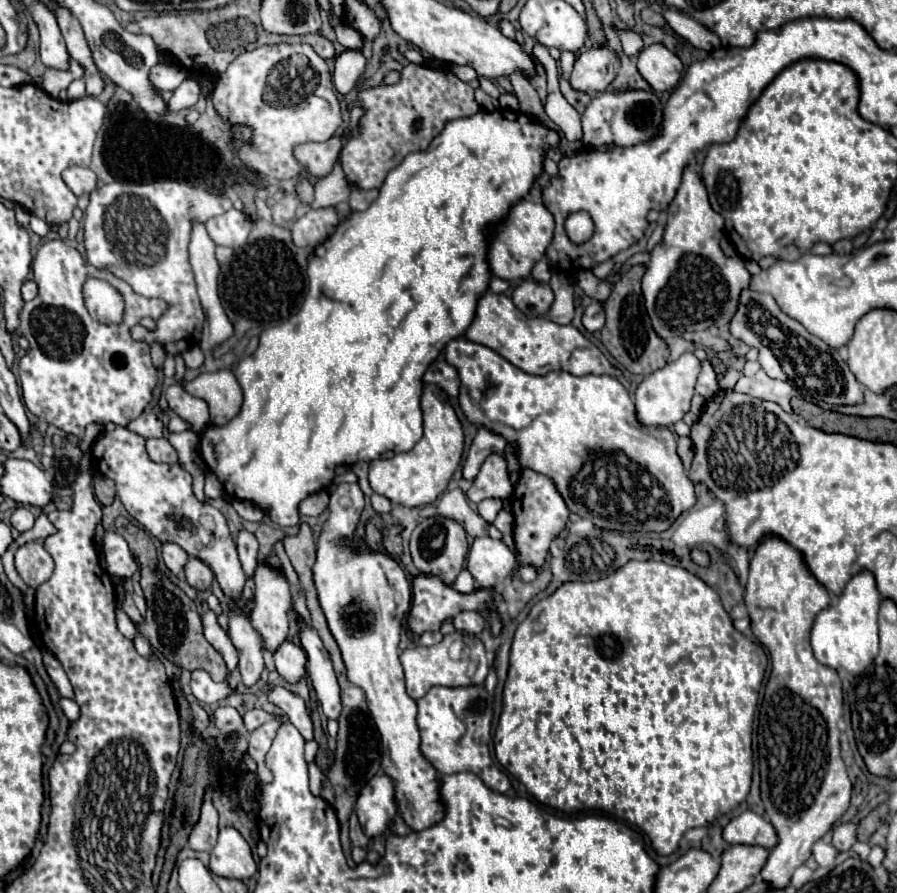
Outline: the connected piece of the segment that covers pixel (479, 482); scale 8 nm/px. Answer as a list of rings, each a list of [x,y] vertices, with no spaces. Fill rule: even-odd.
[[[492,453],[480,467],[478,477],[472,487],[466,491],[470,501],[482,501],[486,497],[506,499],[512,493],[512,483],[506,473],[506,459],[502,453]]]

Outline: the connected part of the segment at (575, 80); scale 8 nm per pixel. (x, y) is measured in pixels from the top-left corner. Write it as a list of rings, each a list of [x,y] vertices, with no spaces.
[[[590,47],[576,57],[570,83],[578,91],[604,91],[616,77],[618,55],[608,47]]]

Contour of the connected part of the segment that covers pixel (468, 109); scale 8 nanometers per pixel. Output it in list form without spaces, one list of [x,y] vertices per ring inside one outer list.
[[[414,63],[402,69],[400,83],[364,89],[358,93],[358,99],[366,107],[366,113],[360,119],[360,135],[350,139],[342,151],[342,169],[346,179],[360,189],[378,189],[388,171],[408,153],[428,149],[448,121],[470,117],[480,111],[474,89],[452,71],[438,71]]]

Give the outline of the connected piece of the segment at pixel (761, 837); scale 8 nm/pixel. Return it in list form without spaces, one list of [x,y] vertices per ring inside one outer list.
[[[744,811],[742,815],[730,819],[730,823],[722,831],[722,837],[730,845],[744,843],[744,845],[762,845],[766,849],[772,849],[776,845],[774,827],[754,811]]]

